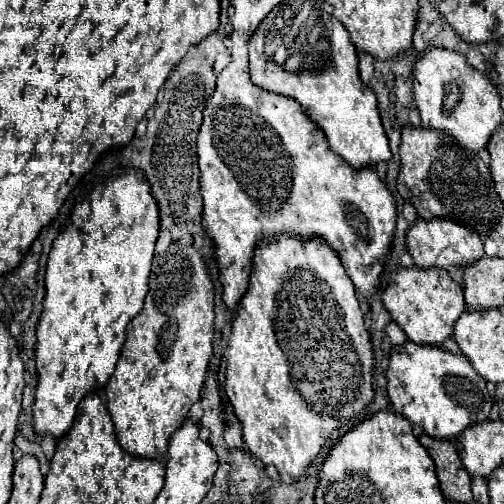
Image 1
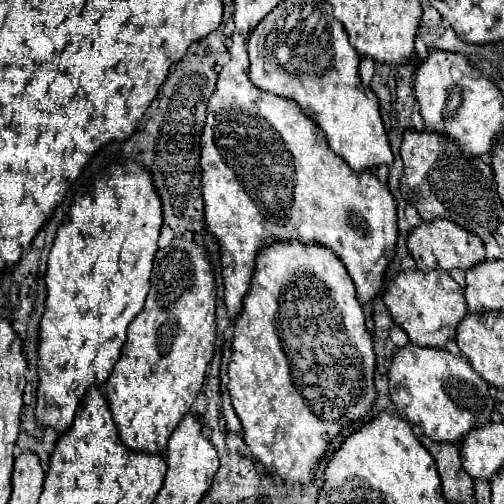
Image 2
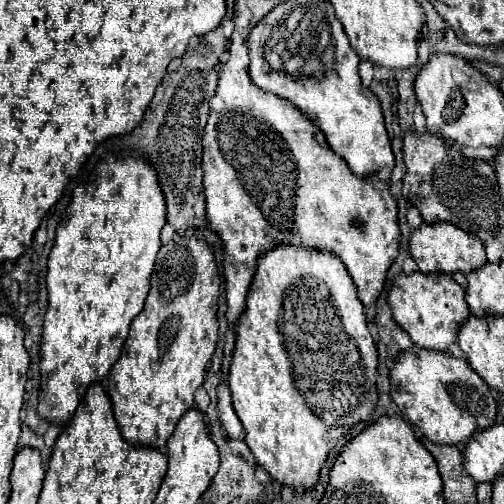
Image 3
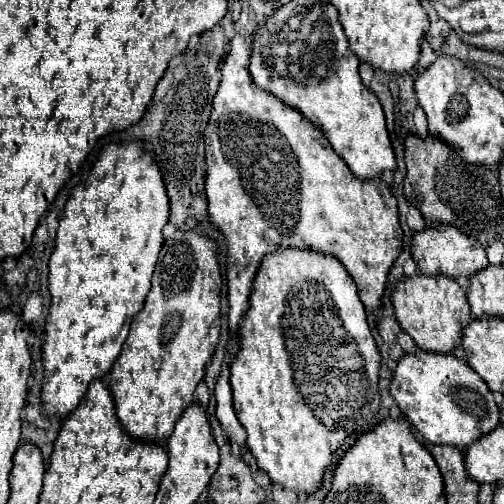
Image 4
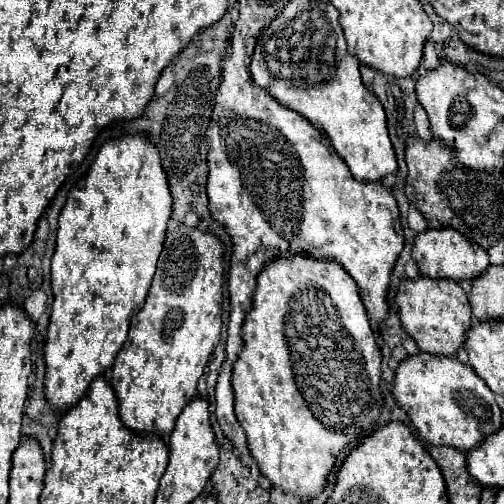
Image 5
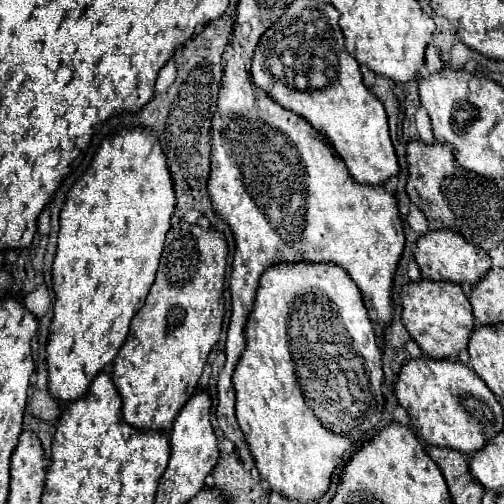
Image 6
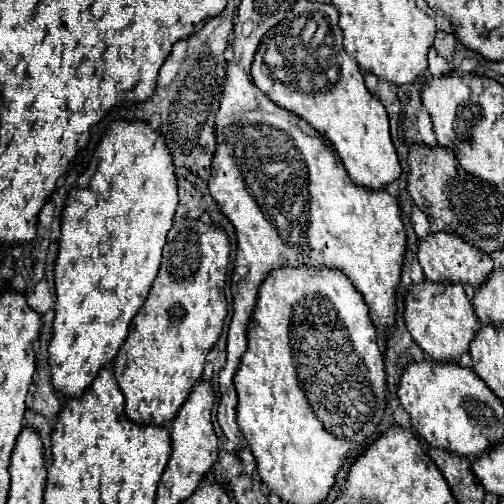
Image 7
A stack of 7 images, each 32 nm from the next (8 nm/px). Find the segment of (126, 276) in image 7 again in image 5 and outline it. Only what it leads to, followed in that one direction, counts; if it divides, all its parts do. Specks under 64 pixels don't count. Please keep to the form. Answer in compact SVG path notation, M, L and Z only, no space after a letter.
M124 136L106 142L88 176L80 180L68 194L58 220L56 250L50 264L50 288L54 294L48 334L44 344L44 396L58 414L70 410L88 390L88 384L102 376L120 352L134 314L144 306L150 282L162 252L164 232L172 214L172 196L164 176L160 154L144 136Z

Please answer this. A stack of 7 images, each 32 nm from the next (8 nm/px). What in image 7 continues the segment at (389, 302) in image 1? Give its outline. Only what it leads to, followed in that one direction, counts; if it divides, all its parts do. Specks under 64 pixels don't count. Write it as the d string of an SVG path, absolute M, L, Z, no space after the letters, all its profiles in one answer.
M424 282L424 284L412 284L406 290L406 304L404 304L404 324L408 332L412 334L414 342L436 362L458 362L464 352L468 352L468 346L474 338L474 334L480 330L480 324L476 320L474 308L470 300L464 294L464 288L460 284L436 284L436 282Z

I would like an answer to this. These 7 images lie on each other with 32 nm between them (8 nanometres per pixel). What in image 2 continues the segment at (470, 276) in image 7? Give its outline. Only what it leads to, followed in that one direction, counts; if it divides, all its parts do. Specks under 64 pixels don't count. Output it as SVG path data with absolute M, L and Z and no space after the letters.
M422 220L408 234L408 250L420 270L434 270L434 268L468 270L486 258L482 240L476 234L466 232L464 228L460 228L458 224L454 224L450 220L434 220L434 222Z

